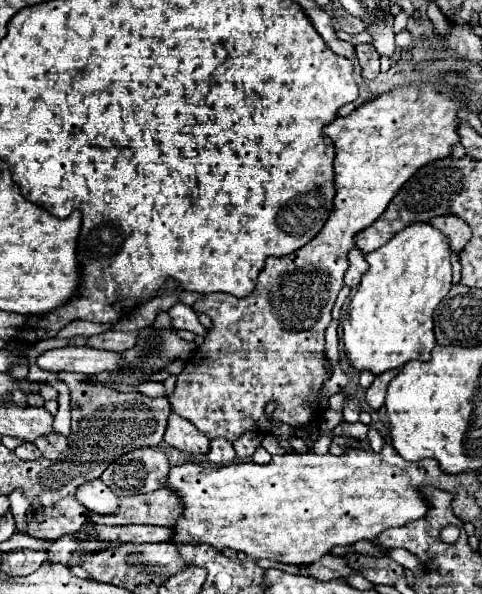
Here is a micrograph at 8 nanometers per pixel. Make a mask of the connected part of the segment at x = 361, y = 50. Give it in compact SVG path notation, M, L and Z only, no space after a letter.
M367 43L356 44L354 50L356 50L356 58L362 66L362 78L374 80L380 72L380 54L376 52L374 46Z

